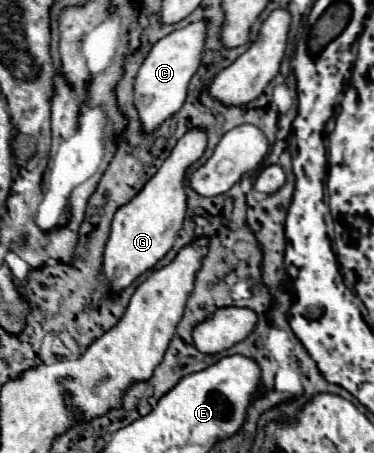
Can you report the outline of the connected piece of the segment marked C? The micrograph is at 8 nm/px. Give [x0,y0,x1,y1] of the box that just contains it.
[134,20,206,132]

